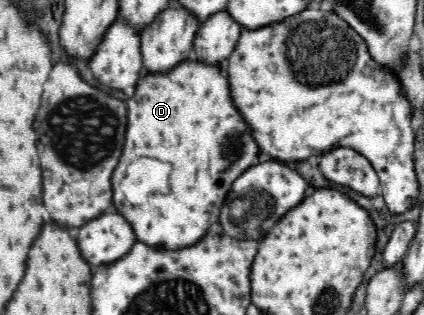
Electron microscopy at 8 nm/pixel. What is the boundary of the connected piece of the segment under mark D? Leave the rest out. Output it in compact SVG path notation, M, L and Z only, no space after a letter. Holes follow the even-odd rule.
M185 61L175 67L173 73L145 77L143 83L139 83L135 97L127 101L127 111L129 121L125 147L111 177L113 203L125 221L133 227L137 241L149 247L165 247L164 253L191 249L209 234L209 227L213 223L219 222L221 203L225 201L221 197L225 191L229 193L231 181L235 181L248 167L259 163L255 141L247 135L247 127L243 127L239 115L235 115L235 107L231 107L227 95L227 79L217 67ZM143 157L155 159L153 165L169 165L165 167L165 177L139 177L147 173L137 171L147 171L147 165L151 165Z

